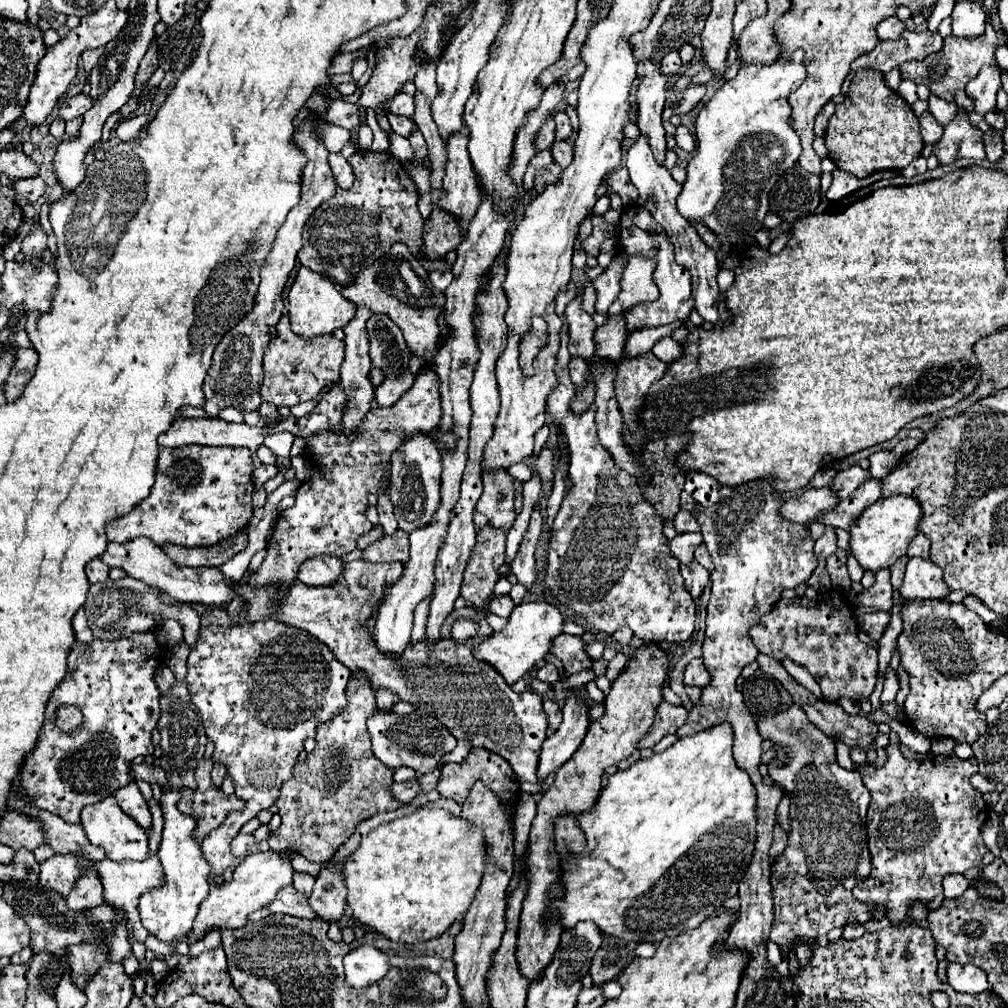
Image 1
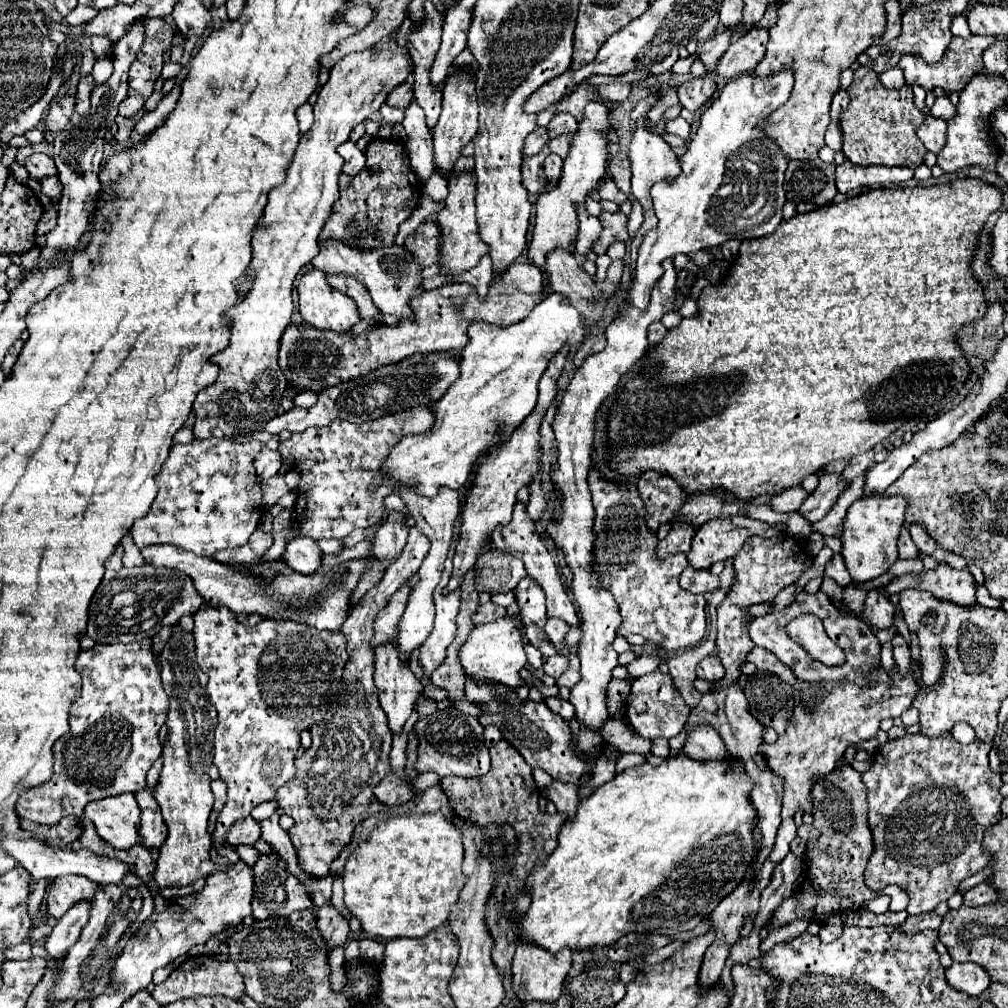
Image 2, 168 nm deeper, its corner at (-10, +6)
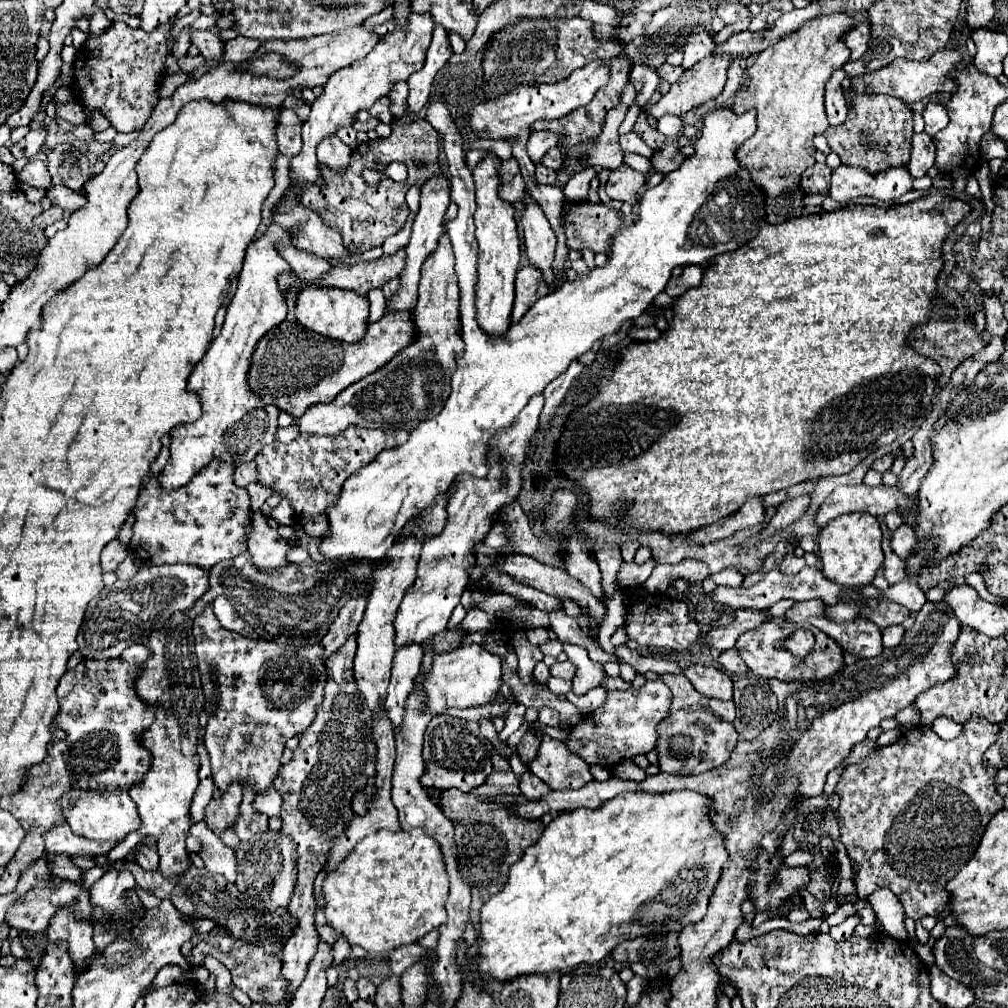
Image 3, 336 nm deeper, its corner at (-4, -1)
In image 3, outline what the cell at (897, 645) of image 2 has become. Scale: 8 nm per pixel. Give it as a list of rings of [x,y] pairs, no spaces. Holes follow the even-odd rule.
[[[891,625],[891,627],[887,627],[883,631],[883,647],[885,649],[897,647],[901,643],[901,639],[903,639],[903,633],[905,633],[903,625]]]

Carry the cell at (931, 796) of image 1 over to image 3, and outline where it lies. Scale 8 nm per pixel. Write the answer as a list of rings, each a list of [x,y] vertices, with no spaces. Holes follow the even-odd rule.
[[[973,719],[973,721],[965,721],[963,725],[963,731],[959,737],[951,739],[951,741],[945,741],[941,737],[937,737],[929,727],[925,729],[925,725],[919,725],[919,727],[913,727],[905,733],[901,733],[901,737],[893,743],[893,745],[887,745],[887,747],[875,747],[873,753],[869,753],[865,759],[861,759],[857,765],[849,765],[843,769],[841,773],[841,779],[835,787],[835,793],[839,795],[841,803],[839,803],[839,821],[841,821],[841,841],[847,849],[847,855],[849,859],[855,863],[857,871],[855,871],[855,887],[857,887],[857,895],[859,899],[867,899],[875,889],[881,889],[881,887],[887,887],[891,889],[897,899],[903,903],[903,909],[905,909],[905,917],[913,919],[913,921],[919,921],[921,917],[925,915],[939,915],[945,907],[947,907],[947,901],[949,901],[949,895],[945,891],[945,883],[949,879],[955,877],[957,869],[961,869],[975,853],[979,841],[981,841],[981,835],[987,827],[987,823],[991,821],[991,817],[1003,809],[1003,797],[997,793],[997,787],[995,787],[995,775],[997,775],[997,767],[987,767],[983,765],[983,753],[997,741],[999,737],[999,731],[1001,731],[1001,725],[991,725],[989,721],[983,721],[983,719]]]

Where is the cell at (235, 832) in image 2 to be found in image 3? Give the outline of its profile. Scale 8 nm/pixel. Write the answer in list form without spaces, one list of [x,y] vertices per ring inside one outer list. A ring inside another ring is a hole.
[[[231,785],[229,793],[225,793],[225,797],[221,797],[221,801],[217,801],[217,799],[209,801],[209,805],[205,809],[207,827],[213,829],[217,835],[223,833],[223,829],[233,827],[237,821],[237,815],[239,815],[239,805],[241,805],[241,787]]]

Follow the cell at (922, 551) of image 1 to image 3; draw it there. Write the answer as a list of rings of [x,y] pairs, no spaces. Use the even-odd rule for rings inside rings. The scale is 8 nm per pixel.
[[[901,523],[901,525],[893,531],[891,547],[893,547],[893,551],[895,551],[901,559],[905,559],[907,553],[909,553],[909,555],[913,553],[915,537],[913,537],[913,529],[911,529],[907,523]]]

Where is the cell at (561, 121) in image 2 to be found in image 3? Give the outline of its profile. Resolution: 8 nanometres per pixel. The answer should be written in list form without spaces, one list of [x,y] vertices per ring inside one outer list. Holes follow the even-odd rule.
[[[551,131],[531,133],[529,143],[527,143],[527,151],[529,151],[531,161],[533,161],[533,163],[539,163],[541,157],[543,157],[551,147],[557,147],[557,143],[559,143],[557,133],[551,133]]]

